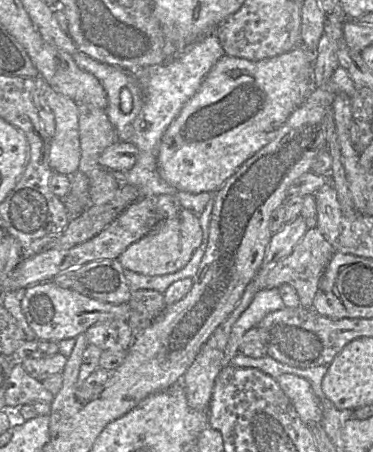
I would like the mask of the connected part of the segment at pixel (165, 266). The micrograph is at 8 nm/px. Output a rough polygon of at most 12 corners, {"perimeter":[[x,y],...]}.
{"perimeter":[[181,209],[118,261],[147,276],[188,264],[201,242],[198,216]]}

